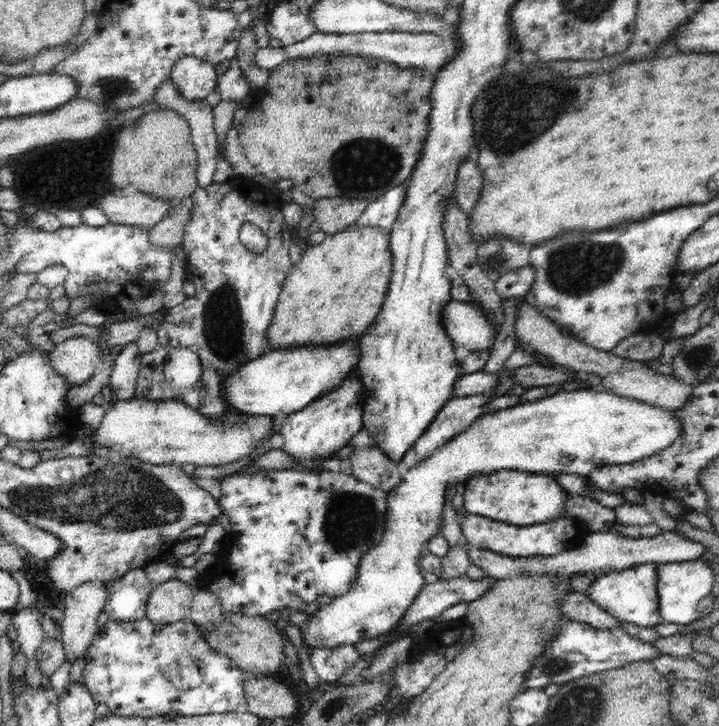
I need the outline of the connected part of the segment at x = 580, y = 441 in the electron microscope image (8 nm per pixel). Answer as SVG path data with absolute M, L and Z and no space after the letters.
M588 388L578 389L572 391L559 390L553 395L544 397L540 400L528 401L525 403L519 403L516 406L503 408L502 410L495 410L494 412L484 413L480 418L477 418L468 428L465 428L459 435L453 436L452 440L449 440L442 447L436 449L427 459L416 463L409 469L404 469L400 479L400 484L396 488L392 489L392 492L388 493L388 524L384 528L382 538L377 542L376 546L360 560L358 566L358 572L356 578L352 581L351 587L340 596L335 596L329 604L321 605L317 612L311 614L312 618L306 622L306 630L304 630L303 640L308 648L308 652L312 652L312 648L338 648L340 645L355 645L363 640L370 640L372 638L378 638L380 635L384 635L392 631L397 623L405 616L408 606L416 600L418 592L425 587L424 575L422 575L422 569L420 569L420 560L424 554L428 554L428 546L430 538L435 535L440 535L443 529L442 512L444 510L444 502L446 502L446 489L465 486L468 480L472 480L472 476L486 476L492 474L492 472L498 472L499 470L520 470L522 472L538 472L540 474L548 474L556 477L559 474L578 474L583 477L587 477L591 470L601 467L602 465L608 464L630 464L635 460L642 460L655 452L660 452L664 448L668 447L669 444L679 439L681 431L681 422L679 418L672 414L672 411L665 408L658 408L656 405L646 404L639 400L629 399L623 396L618 396L603 390L601 388Z

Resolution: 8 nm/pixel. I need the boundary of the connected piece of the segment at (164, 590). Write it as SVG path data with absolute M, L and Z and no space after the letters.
M169 579L154 585L150 593L145 618L154 624L172 625L180 620L190 620L190 608L196 589L180 579Z

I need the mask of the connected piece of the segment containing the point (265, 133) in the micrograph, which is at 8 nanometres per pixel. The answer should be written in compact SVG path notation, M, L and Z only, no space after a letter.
M314 55L306 58L291 58L285 60L278 68L270 71L270 78L266 84L266 94L260 98L256 110L250 110L237 126L241 148L248 162L272 181L288 179L293 186L305 192L316 201L321 198L380 198L384 192L398 186L412 176L418 160L422 157L425 141L428 136L428 116L432 110L431 90L437 78L436 73L425 69L403 68L392 62L380 58L362 55Z

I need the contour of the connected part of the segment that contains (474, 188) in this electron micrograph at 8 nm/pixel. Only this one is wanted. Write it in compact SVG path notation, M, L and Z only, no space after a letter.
M475 157L463 160L457 170L454 199L460 209L469 217L480 192L482 192L482 171L478 168Z

